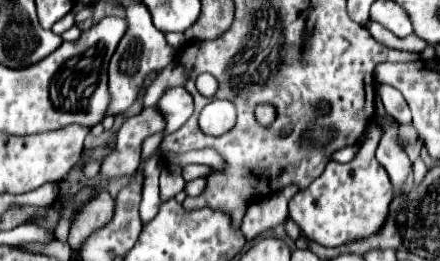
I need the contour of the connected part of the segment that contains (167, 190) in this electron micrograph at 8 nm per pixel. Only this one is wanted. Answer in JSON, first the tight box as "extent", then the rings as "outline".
{"extent":[161,175,185,201],"outline":[[[161,175],[161,201],[167,201],[175,197],[179,191],[183,191],[185,181],[181,175]]]}

